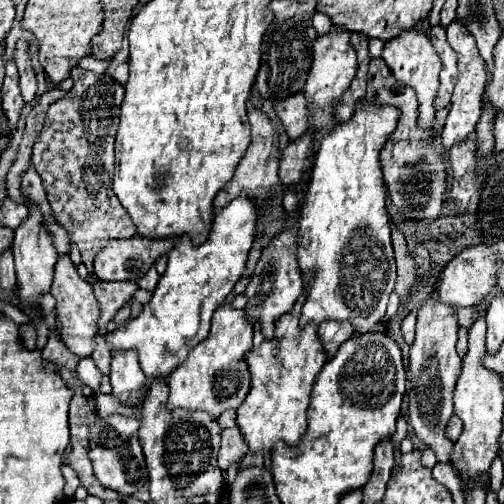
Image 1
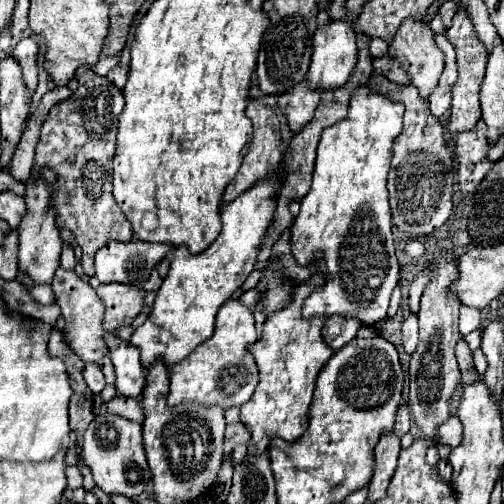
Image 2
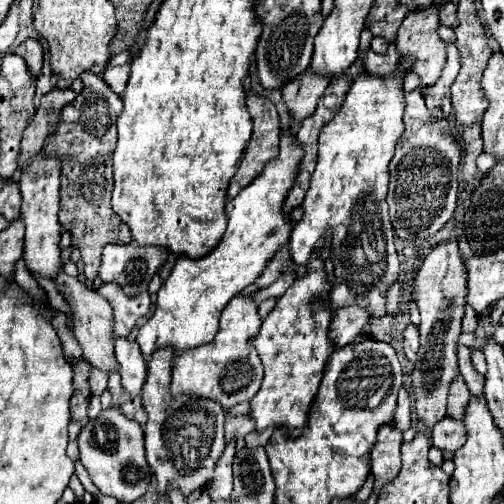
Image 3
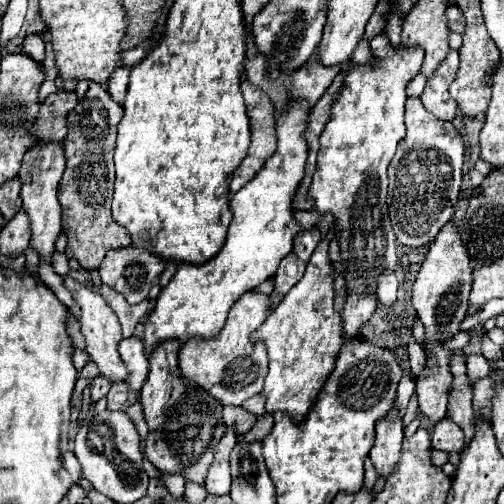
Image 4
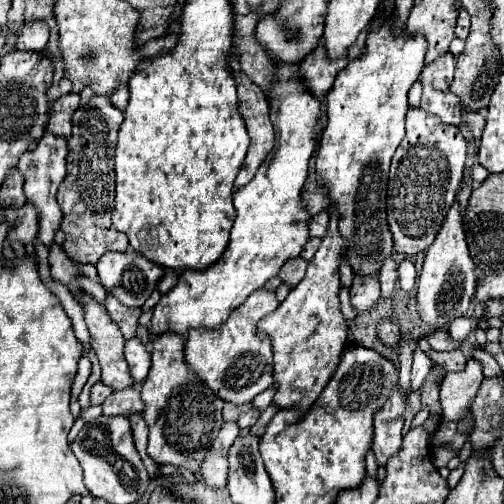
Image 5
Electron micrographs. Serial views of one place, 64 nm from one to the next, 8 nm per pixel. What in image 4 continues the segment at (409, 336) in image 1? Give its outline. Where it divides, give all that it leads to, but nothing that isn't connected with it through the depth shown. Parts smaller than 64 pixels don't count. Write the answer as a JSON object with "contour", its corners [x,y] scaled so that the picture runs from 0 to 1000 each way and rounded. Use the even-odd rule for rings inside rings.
{"contour":[[[817,667],[810,687],[806,687],[806,698],[810,698],[810,714],[813,714],[813,730],[821,738],[821,746],[829,746],[829,738],[841,730],[841,690],[837,683],[825,679],[825,671]]]}

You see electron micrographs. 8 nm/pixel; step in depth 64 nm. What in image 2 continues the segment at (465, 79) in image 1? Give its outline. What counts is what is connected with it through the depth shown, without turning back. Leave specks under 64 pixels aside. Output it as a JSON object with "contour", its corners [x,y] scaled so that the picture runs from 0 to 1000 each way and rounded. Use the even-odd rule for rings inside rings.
{"contour":[[[909,20],[905,32],[901,32],[901,44],[897,52],[885,60],[885,71],[893,79],[893,87],[905,95],[905,107],[909,107],[909,159],[897,175],[897,214],[893,214],[893,246],[889,246],[889,266],[893,274],[901,274],[905,266],[913,262],[929,262],[937,258],[948,238],[956,234],[956,222],[952,222],[952,171],[956,171],[956,159],[960,159],[960,139],[964,139],[964,99],[960,91],[952,87],[940,56],[937,56],[937,44],[929,36],[929,28],[921,20]]]}

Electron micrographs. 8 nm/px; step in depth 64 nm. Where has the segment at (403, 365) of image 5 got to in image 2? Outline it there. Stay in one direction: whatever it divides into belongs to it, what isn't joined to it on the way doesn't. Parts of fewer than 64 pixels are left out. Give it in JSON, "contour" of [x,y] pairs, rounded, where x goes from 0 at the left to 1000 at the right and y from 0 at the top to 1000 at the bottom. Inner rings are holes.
{"contour":[[[794,806],[790,825],[786,825],[786,841],[782,841],[782,861],[786,861],[790,869],[798,869],[802,861],[810,861],[813,845],[817,845],[813,817],[810,817],[810,810],[806,810],[806,806]]]}

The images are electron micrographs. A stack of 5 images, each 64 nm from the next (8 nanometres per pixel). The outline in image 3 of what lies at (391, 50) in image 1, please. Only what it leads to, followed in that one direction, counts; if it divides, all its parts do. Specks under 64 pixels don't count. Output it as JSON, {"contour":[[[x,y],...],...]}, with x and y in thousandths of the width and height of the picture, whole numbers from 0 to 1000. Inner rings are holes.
{"contour":[[[853,12],[845,20],[829,20],[829,24],[810,28],[802,36],[798,52],[790,56],[790,71],[786,71],[786,95],[790,95],[794,111],[821,115],[817,143],[829,147],[837,183],[845,183],[873,155],[873,143],[885,127],[885,95],[881,95],[881,83],[873,79],[873,71],[865,67],[865,52],[869,52],[869,20],[861,20]]]}

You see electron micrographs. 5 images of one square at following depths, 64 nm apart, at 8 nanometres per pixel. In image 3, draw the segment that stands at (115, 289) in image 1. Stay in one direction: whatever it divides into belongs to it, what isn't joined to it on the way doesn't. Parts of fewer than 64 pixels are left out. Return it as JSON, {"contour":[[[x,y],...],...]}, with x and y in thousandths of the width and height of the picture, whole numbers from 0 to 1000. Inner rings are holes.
{"contour":[[[202,563],[194,571],[194,583],[206,587],[226,615],[226,663],[230,667],[254,667],[258,655],[266,651],[266,639],[278,627],[286,627],[298,611],[294,579],[282,579],[282,587],[246,587],[234,563]]]}

